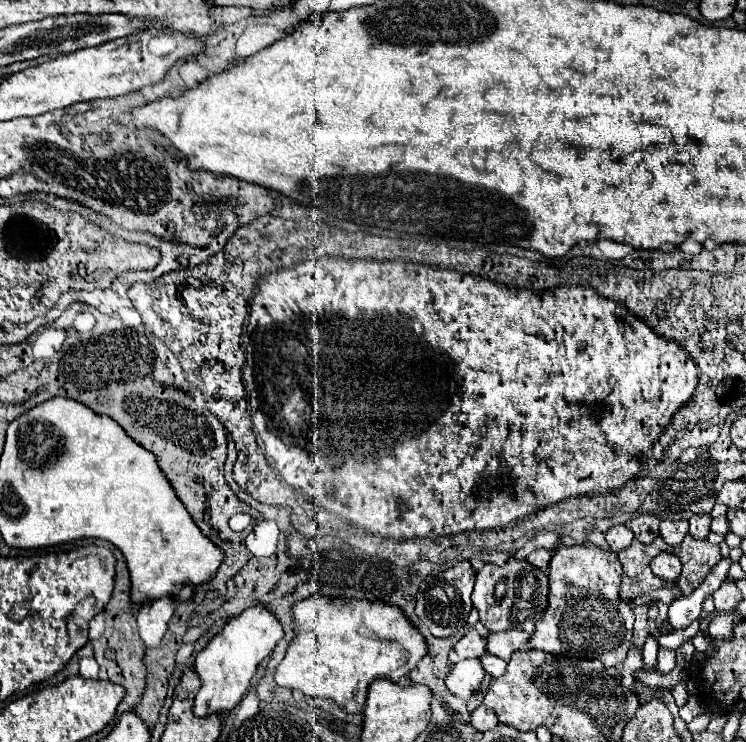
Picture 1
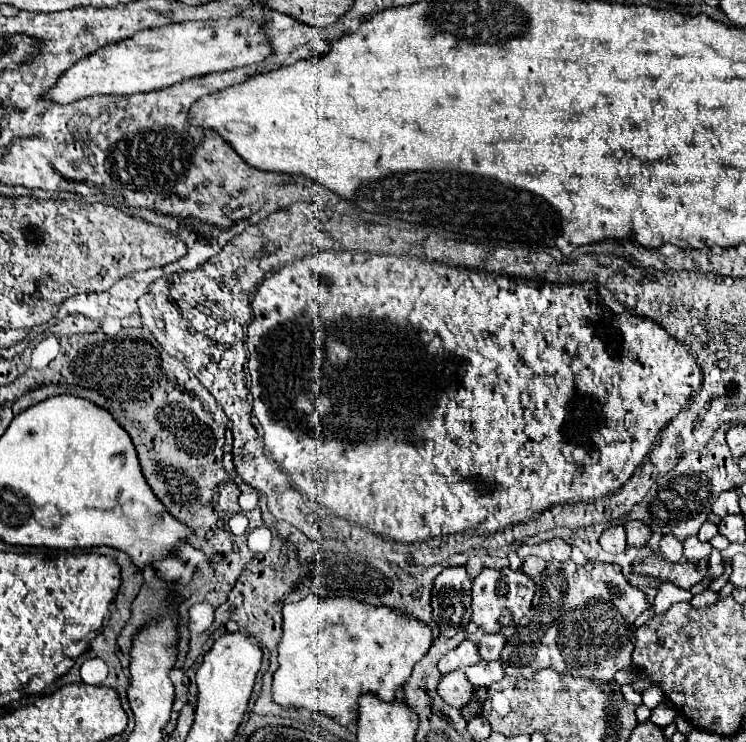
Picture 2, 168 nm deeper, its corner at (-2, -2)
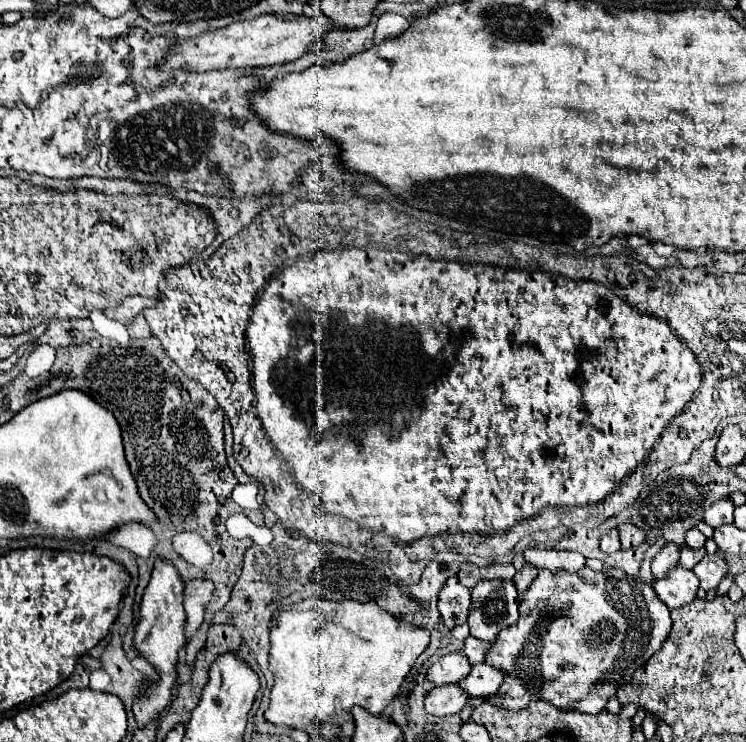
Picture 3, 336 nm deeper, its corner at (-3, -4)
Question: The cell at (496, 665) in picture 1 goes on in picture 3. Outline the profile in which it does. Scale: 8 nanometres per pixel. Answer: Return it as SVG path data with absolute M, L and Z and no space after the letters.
M482 662L482 664L476 664L472 666L470 674L458 682L458 686L472 698L476 696L488 696L488 694L494 694L498 692L500 684L504 680L504 674L502 672L496 672L496 668L492 668L490 664Z

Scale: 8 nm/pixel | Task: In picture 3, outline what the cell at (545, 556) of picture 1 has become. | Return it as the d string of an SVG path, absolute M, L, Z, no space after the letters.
M524 564L524 568L520 572L516 572L516 576L512 578L518 594L524 594L536 576L538 576L538 568L532 564Z

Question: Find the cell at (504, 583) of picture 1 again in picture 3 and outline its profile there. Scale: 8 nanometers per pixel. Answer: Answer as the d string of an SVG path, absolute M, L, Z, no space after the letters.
M480 580L472 590L468 614L470 636L492 642L502 628L516 624L520 594L510 580Z

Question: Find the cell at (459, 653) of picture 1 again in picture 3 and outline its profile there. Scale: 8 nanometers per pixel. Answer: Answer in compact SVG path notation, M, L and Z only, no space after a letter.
M450 652L448 656L442 656L440 660L436 660L428 672L426 678L432 686L444 686L444 684L456 684L460 682L464 676L468 676L470 672L470 664L468 660L464 660L462 652Z

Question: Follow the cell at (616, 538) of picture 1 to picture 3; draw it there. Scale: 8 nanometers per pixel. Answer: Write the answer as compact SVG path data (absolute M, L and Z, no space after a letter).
M608 530L602 538L600 538L600 550L606 554L614 554L620 550L620 540L618 540L618 532L616 530Z

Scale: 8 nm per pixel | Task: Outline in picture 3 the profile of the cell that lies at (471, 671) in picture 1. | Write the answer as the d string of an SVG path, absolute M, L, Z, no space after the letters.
M448 684L448 686L436 686L426 694L424 708L432 716L452 716L458 714L468 702L468 694L462 692L460 686Z

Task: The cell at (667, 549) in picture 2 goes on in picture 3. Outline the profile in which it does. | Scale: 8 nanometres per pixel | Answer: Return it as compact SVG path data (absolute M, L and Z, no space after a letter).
M666 544L652 560L652 576L662 578L668 574L668 570L678 562L680 548L676 544Z

